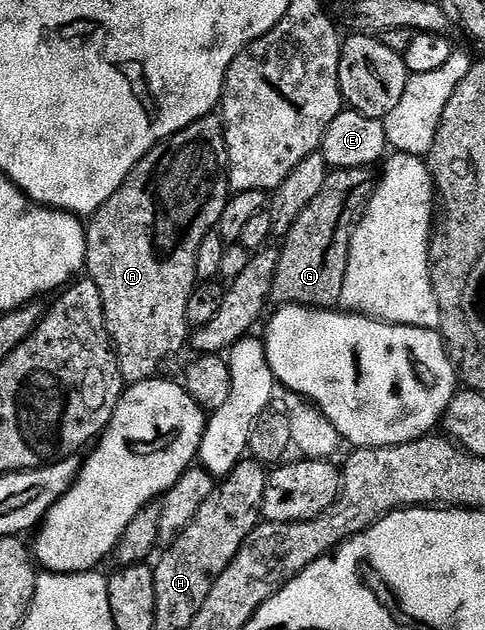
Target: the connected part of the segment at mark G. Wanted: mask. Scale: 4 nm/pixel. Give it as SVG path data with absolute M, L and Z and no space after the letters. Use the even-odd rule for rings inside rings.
M336 168L328 171L325 186L317 198L301 210L297 222L285 234L287 240L281 244L279 265L275 282L271 287L271 300L276 305L306 304L315 308L334 309L339 304L343 289L343 269L347 267L346 255L331 256L331 247L339 236L339 223L347 212L351 195L362 184L367 184L373 174L371 168Z

